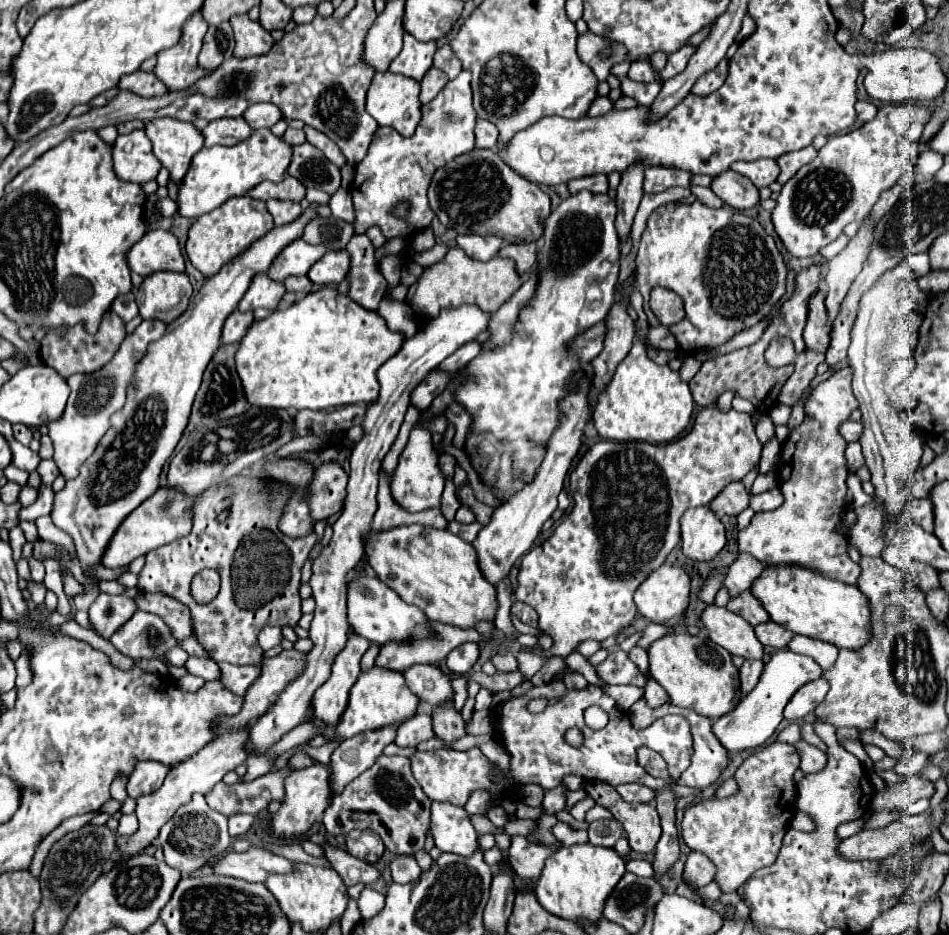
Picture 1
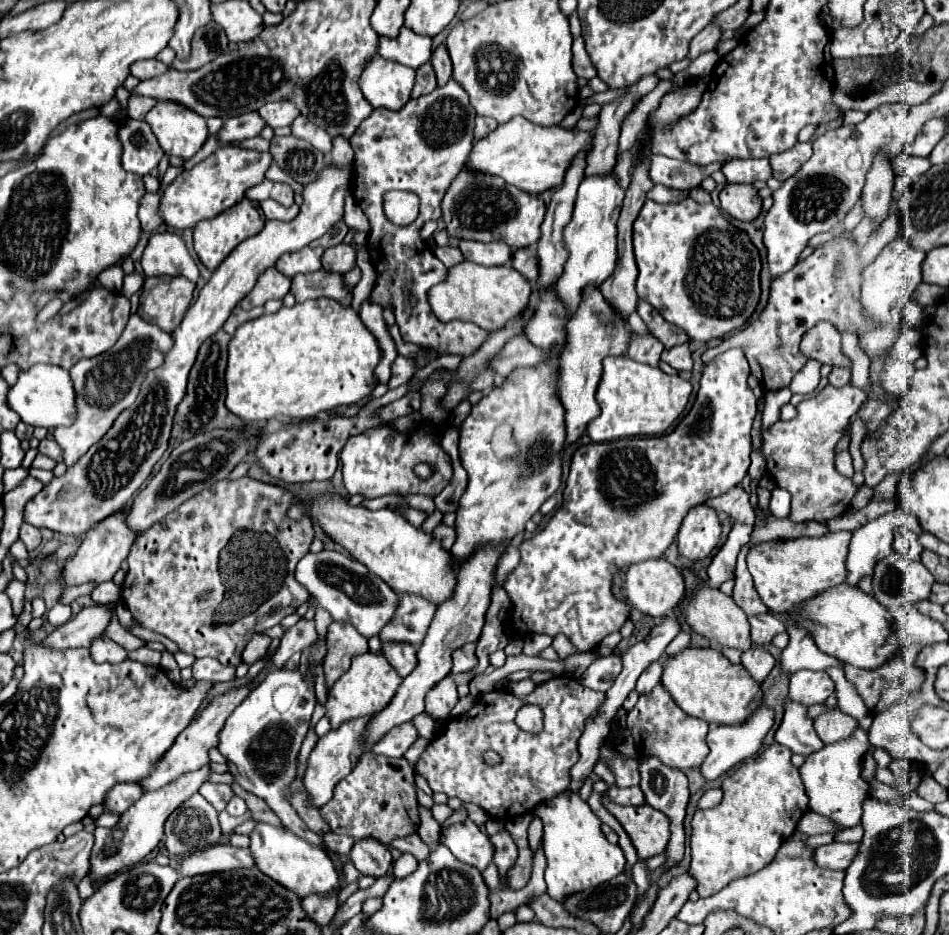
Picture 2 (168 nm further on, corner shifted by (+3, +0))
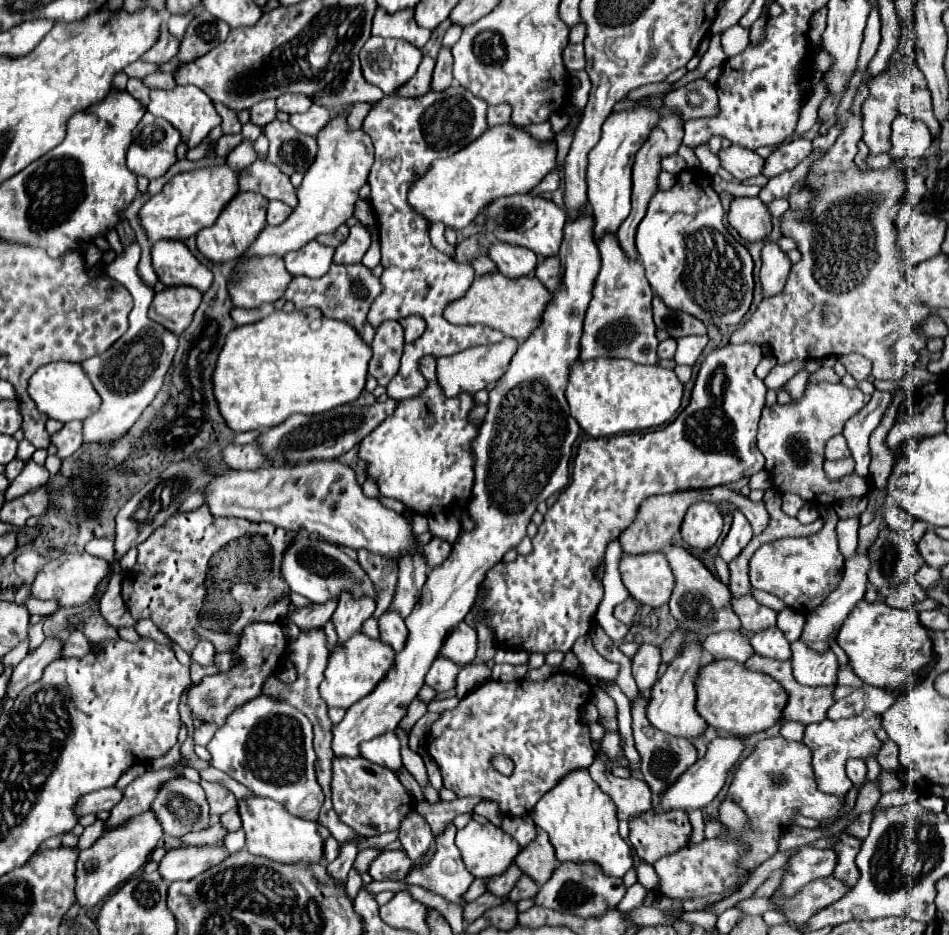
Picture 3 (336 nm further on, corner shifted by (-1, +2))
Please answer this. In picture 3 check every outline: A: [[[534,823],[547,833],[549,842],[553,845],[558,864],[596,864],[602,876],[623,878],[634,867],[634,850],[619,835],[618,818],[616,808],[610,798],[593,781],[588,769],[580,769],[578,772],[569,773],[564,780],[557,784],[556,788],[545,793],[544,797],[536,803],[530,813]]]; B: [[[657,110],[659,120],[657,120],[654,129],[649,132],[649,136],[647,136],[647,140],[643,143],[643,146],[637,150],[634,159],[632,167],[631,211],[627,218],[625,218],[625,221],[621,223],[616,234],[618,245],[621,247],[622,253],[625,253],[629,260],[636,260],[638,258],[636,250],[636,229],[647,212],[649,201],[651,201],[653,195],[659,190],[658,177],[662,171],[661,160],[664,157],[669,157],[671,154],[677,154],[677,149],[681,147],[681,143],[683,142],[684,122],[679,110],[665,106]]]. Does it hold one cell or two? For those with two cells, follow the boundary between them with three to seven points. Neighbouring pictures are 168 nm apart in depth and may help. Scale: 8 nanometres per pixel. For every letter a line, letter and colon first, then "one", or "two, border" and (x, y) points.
A: one
B: one

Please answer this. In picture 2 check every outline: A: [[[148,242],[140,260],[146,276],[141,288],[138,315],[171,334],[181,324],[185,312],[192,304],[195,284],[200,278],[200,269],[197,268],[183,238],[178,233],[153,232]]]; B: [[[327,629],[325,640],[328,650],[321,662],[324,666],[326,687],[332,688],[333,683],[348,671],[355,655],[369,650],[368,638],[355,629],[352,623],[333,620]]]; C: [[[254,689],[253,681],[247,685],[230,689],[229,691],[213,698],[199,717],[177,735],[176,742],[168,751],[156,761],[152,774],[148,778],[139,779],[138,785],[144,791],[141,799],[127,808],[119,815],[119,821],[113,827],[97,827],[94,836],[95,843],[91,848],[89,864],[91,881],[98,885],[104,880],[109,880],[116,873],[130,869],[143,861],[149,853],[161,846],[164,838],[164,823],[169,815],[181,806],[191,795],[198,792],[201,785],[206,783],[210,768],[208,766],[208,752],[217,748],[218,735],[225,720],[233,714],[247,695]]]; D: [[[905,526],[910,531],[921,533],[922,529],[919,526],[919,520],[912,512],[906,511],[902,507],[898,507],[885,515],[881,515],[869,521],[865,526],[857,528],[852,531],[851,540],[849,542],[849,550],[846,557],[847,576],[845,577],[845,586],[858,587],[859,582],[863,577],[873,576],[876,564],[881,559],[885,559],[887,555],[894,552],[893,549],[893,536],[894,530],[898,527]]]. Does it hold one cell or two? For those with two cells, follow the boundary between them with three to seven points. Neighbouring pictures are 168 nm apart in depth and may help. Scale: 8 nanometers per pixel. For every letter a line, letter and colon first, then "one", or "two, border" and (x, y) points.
A: two, border (145, 276), (184, 276), (194, 284)
B: one
C: two, border (207, 765), (205, 764), (196, 770), (181, 774), (164, 786), (144, 793)
D: one

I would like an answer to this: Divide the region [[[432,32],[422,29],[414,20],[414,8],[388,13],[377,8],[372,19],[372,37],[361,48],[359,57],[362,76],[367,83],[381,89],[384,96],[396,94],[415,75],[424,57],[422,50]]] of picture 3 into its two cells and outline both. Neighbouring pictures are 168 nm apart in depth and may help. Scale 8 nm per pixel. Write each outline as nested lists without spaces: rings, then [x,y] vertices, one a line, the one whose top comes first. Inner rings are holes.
[[[377,8],[372,19],[372,36],[382,40],[404,40],[423,50],[431,39],[432,32],[422,29],[414,20],[414,8],[398,13],[388,13]]]
[[[372,36],[361,48],[359,57],[365,81],[381,89],[384,96],[387,96],[396,94],[396,91],[415,75],[424,54],[422,50],[404,40],[382,40],[381,37]]]

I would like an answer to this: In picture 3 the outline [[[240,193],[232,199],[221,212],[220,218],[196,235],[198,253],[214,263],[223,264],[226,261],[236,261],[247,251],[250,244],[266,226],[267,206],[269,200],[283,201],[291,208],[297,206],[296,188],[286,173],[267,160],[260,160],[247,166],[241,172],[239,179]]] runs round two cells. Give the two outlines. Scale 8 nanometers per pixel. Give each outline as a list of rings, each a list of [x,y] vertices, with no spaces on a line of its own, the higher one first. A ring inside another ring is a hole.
[[[260,160],[247,166],[241,172],[239,188],[243,192],[260,193],[268,200],[283,201],[291,208],[297,206],[296,188],[286,173],[267,160]]]
[[[237,193],[227,207],[221,212],[220,218],[205,229],[201,229],[196,235],[198,253],[214,263],[223,264],[226,261],[236,261],[247,251],[250,244],[255,241],[257,235],[266,226],[267,206],[269,200],[260,193]]]

